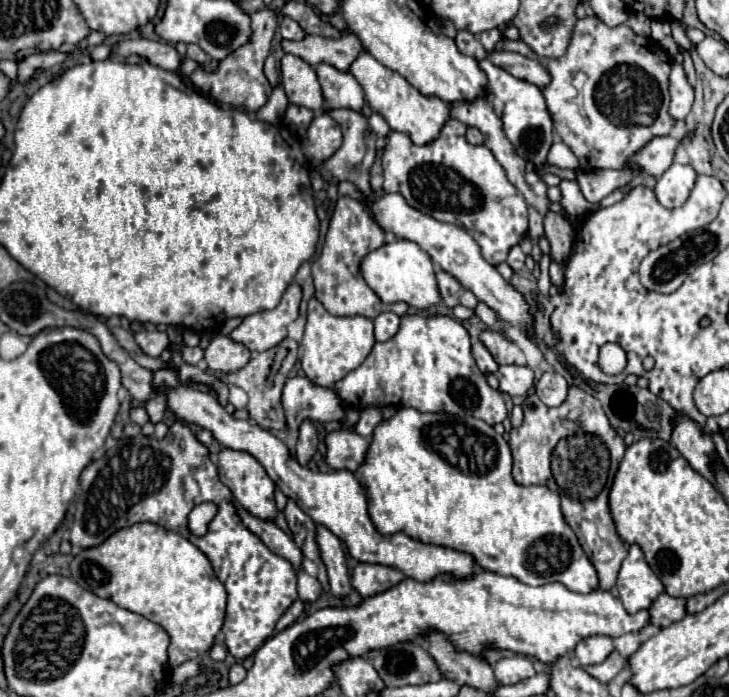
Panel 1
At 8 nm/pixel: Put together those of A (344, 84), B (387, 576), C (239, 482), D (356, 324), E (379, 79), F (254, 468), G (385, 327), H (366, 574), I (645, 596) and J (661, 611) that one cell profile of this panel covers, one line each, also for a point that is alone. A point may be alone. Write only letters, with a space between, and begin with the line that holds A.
A
B H
C F
D
E
G
I
J

